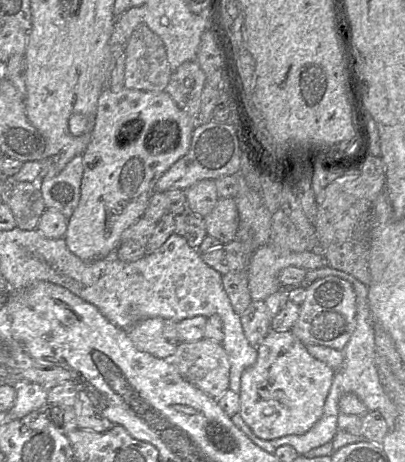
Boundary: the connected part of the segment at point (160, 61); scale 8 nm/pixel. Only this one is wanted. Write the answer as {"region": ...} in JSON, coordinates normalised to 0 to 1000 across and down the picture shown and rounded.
{"region":[[[358,50],[326,71],[309,110],[306,186],[360,199],[407,195],[425,154],[400,84]]]}

